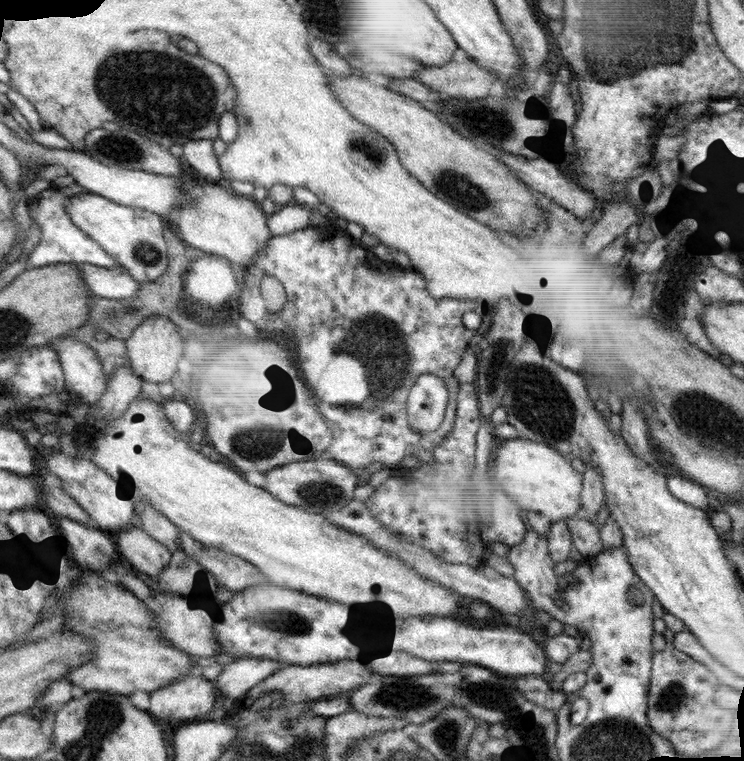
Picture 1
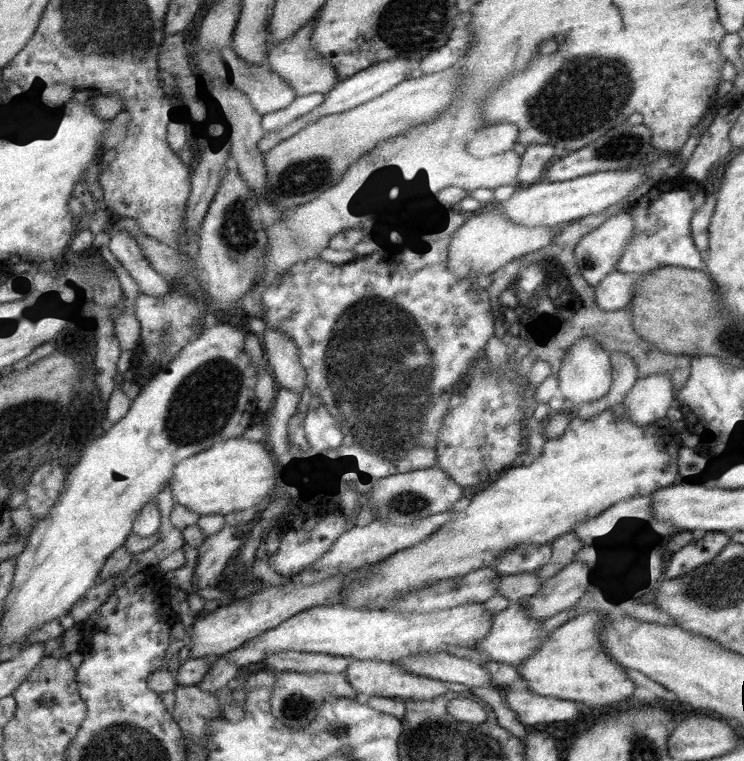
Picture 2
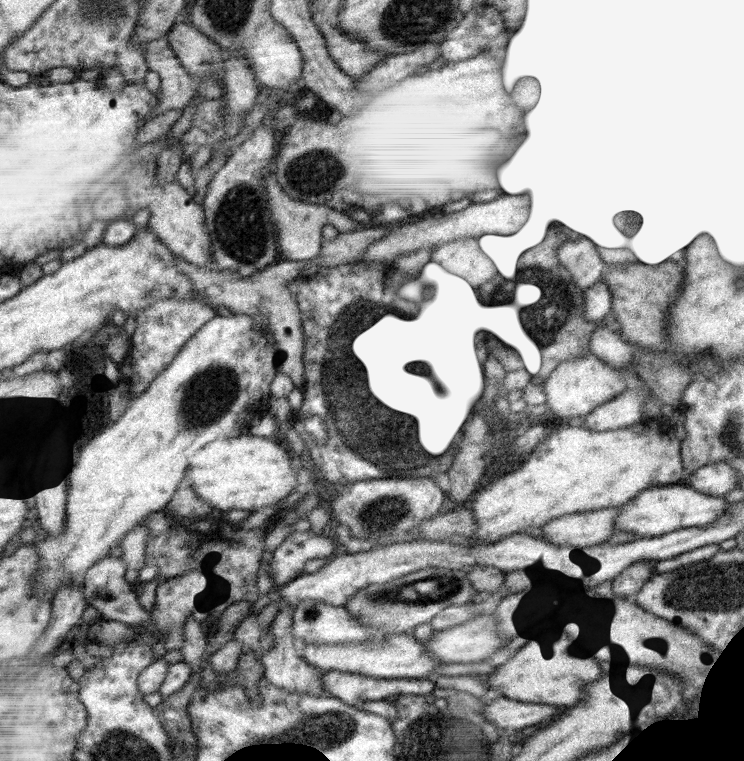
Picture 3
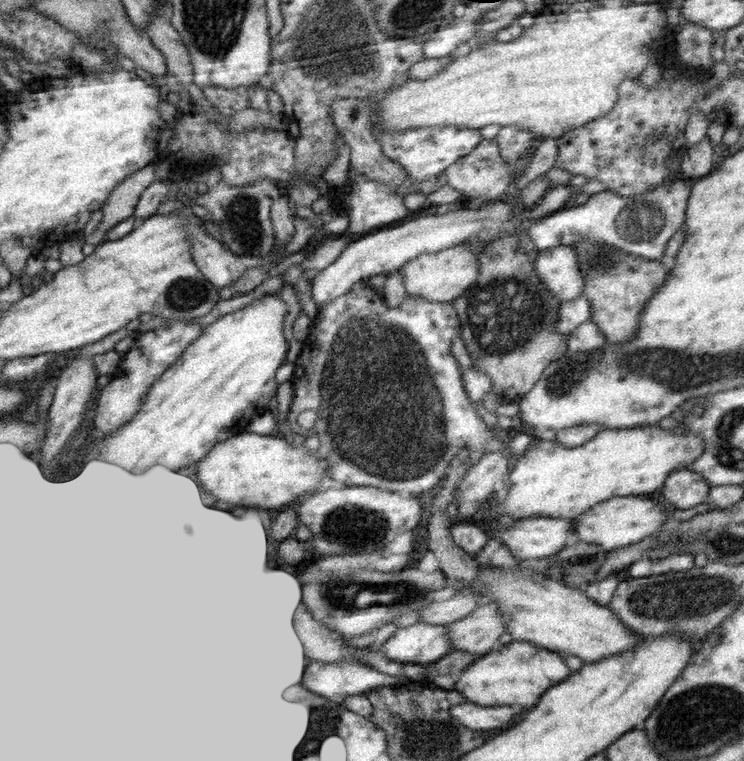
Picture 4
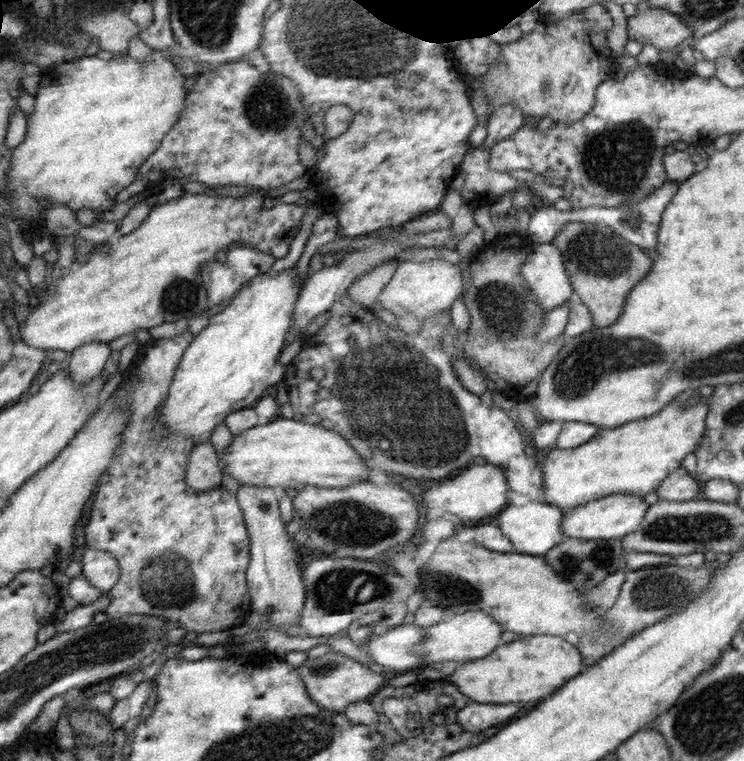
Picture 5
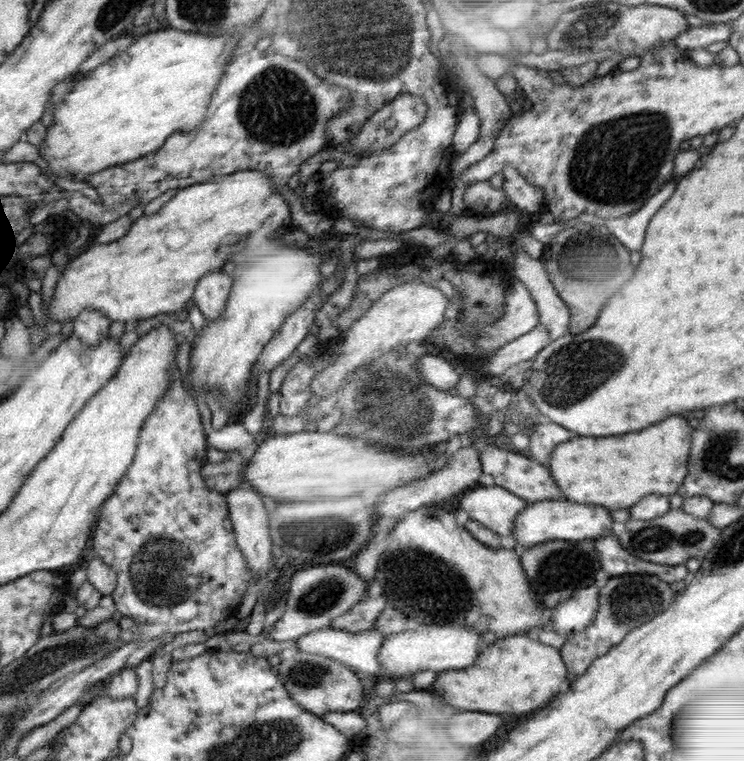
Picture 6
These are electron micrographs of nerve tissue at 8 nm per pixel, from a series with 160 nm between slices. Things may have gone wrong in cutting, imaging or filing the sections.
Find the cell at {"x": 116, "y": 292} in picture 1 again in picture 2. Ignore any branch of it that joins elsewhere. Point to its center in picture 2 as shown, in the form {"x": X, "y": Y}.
{"x": 613, "y": 292}

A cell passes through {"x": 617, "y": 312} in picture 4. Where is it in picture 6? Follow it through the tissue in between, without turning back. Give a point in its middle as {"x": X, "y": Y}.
{"x": 586, "y": 265}

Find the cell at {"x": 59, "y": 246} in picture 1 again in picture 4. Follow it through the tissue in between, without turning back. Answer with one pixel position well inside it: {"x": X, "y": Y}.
{"x": 642, "y": 224}

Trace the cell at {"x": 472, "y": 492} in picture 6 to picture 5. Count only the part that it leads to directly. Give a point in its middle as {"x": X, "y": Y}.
{"x": 534, "y": 529}

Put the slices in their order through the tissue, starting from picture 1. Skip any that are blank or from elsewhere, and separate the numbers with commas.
1, 2, 3, 4, 5, 6

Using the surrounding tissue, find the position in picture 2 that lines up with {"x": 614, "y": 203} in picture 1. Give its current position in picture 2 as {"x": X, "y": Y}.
{"x": 127, "y": 207}

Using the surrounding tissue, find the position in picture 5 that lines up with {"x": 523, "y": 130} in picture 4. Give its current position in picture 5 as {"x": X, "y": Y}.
{"x": 525, "y": 127}

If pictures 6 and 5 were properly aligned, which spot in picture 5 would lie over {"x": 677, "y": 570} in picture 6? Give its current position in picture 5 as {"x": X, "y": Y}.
{"x": 684, "y": 561}

